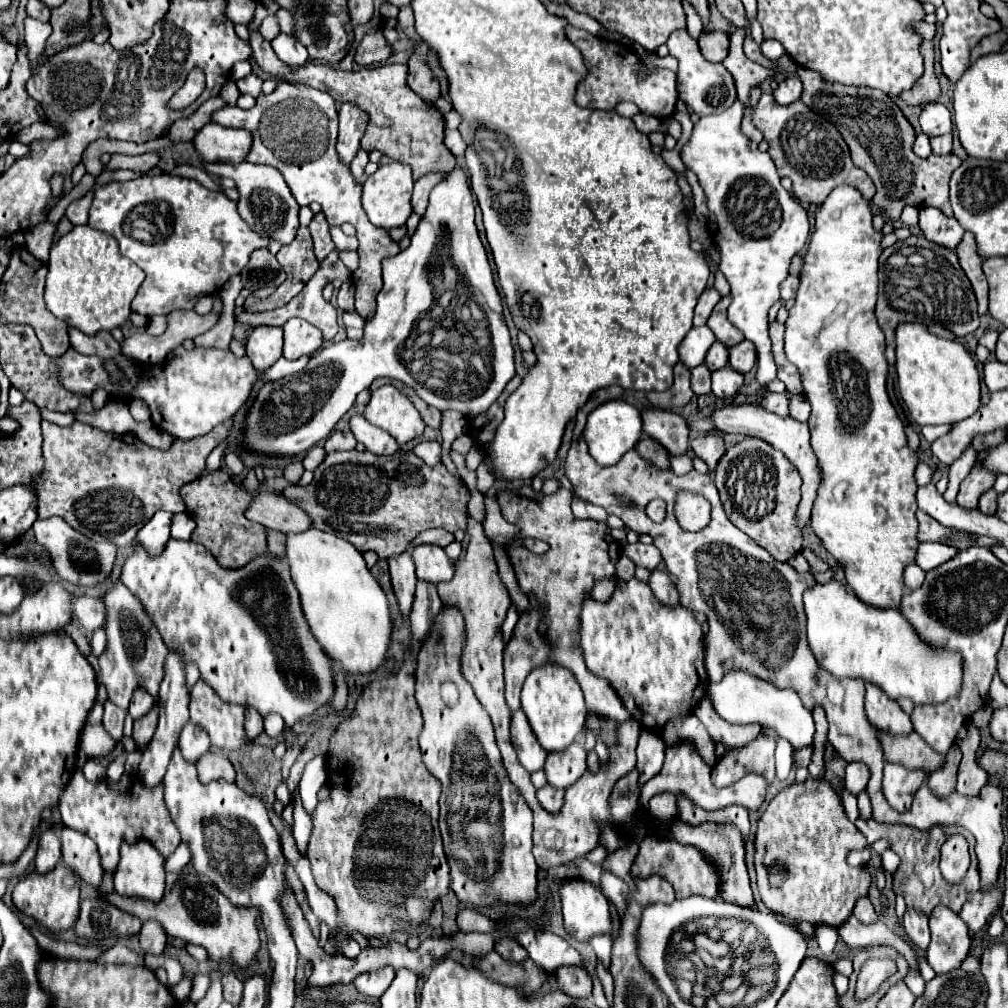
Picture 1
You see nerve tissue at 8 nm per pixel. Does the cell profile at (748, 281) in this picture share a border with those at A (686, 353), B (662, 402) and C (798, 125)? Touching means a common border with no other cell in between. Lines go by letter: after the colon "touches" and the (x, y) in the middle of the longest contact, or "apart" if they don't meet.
A: apart
B: apart
C: touches (773, 163)

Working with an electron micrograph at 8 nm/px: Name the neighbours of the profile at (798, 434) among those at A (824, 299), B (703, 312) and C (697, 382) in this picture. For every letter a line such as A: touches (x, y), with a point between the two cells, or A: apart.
A: touches (818, 468)
B: apart
C: apart

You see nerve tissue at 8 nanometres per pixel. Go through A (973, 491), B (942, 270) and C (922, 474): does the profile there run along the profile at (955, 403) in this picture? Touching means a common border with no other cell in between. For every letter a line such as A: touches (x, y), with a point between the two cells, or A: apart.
A: apart
B: touches (895, 335)
C: apart

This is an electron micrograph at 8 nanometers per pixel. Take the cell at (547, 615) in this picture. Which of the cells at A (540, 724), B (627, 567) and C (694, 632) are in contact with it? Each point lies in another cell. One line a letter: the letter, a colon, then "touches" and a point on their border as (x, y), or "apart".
A: touches (562, 666)
B: touches (616, 563)
C: touches (590, 669)

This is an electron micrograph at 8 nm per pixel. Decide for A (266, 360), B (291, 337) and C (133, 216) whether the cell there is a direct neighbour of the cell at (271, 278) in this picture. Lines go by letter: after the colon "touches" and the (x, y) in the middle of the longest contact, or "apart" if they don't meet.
A: apart
B: apart
C: touches (249, 257)

